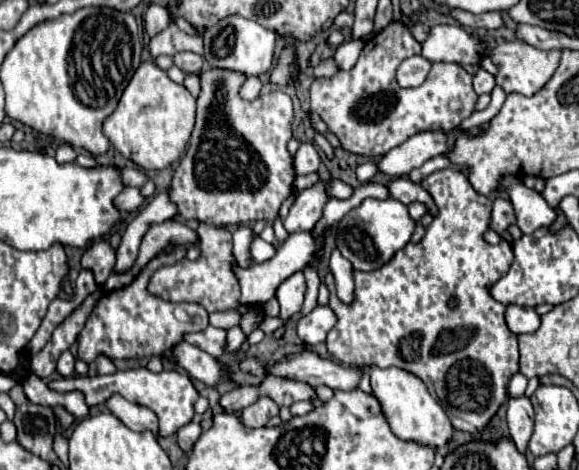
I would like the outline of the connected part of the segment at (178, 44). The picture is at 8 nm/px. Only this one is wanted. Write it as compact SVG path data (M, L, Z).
M172 22L166 30L156 34L154 38L150 38L148 50L150 50L152 58L158 58L162 54L174 56L176 52L182 52L182 50L192 50L196 54L202 54L202 38L200 36L188 36Z

